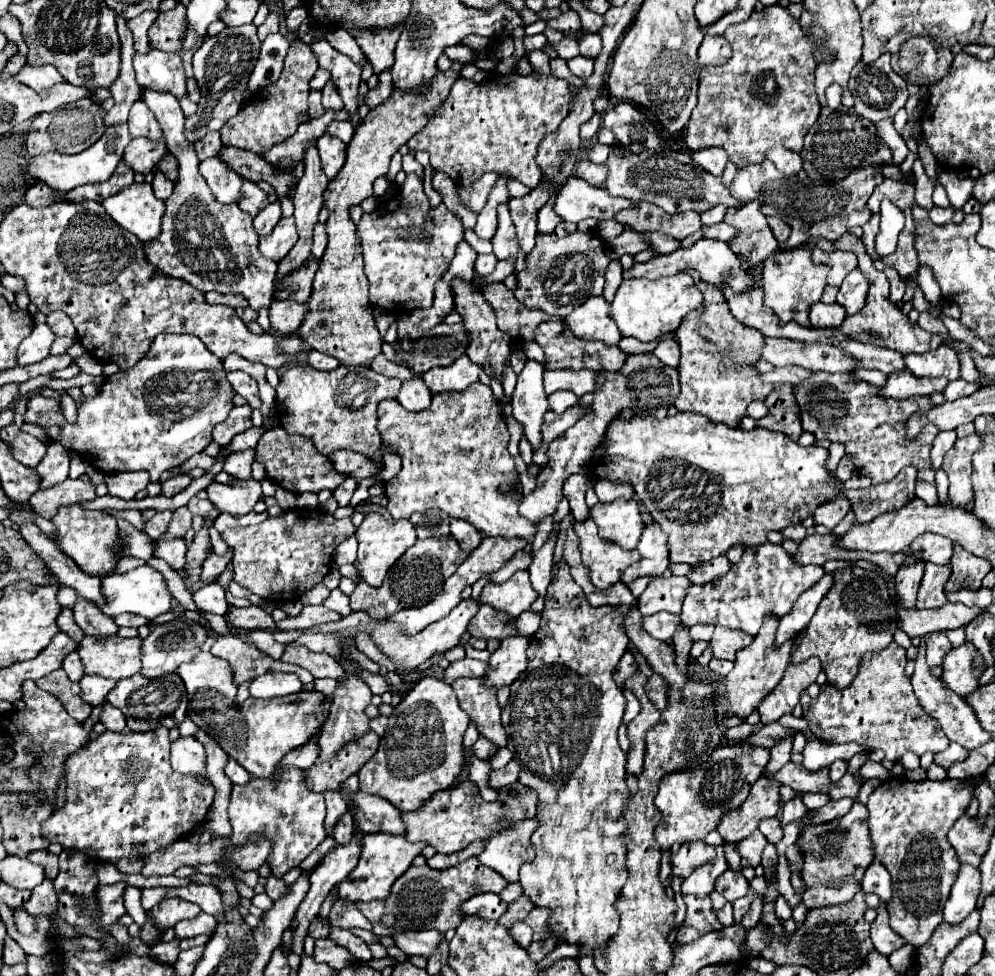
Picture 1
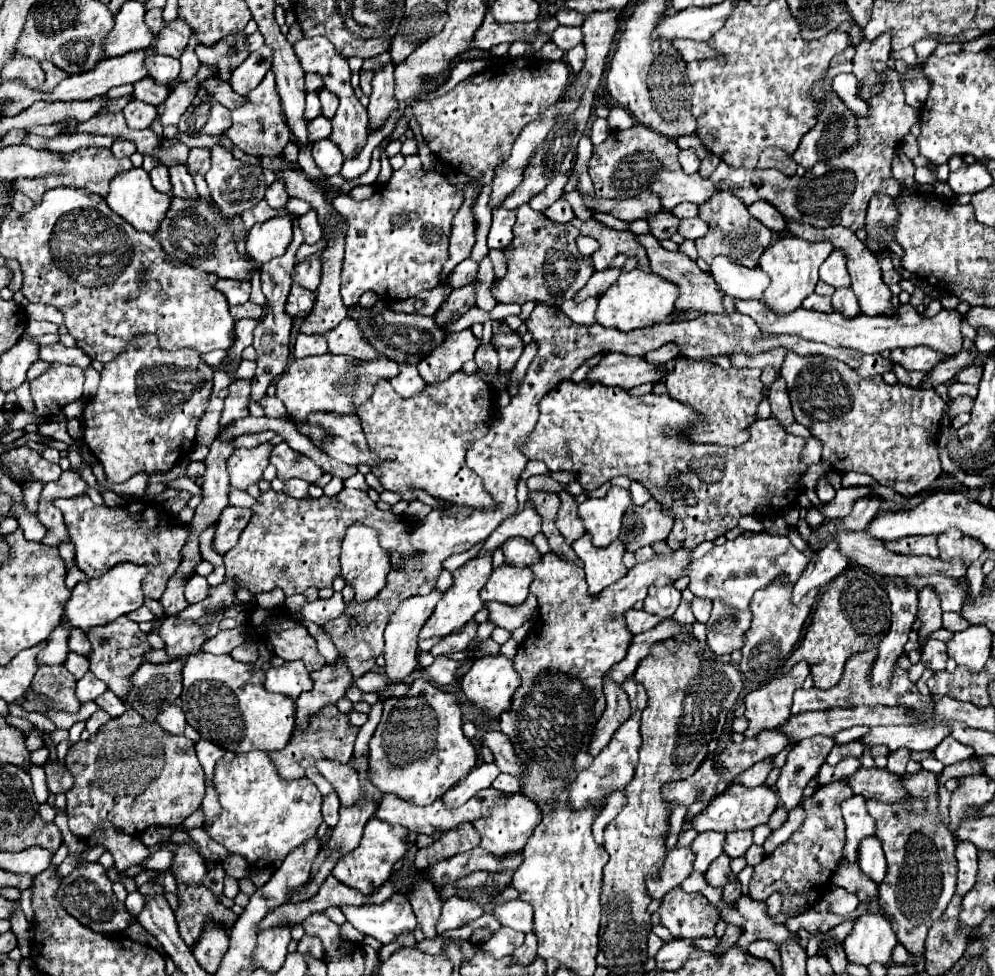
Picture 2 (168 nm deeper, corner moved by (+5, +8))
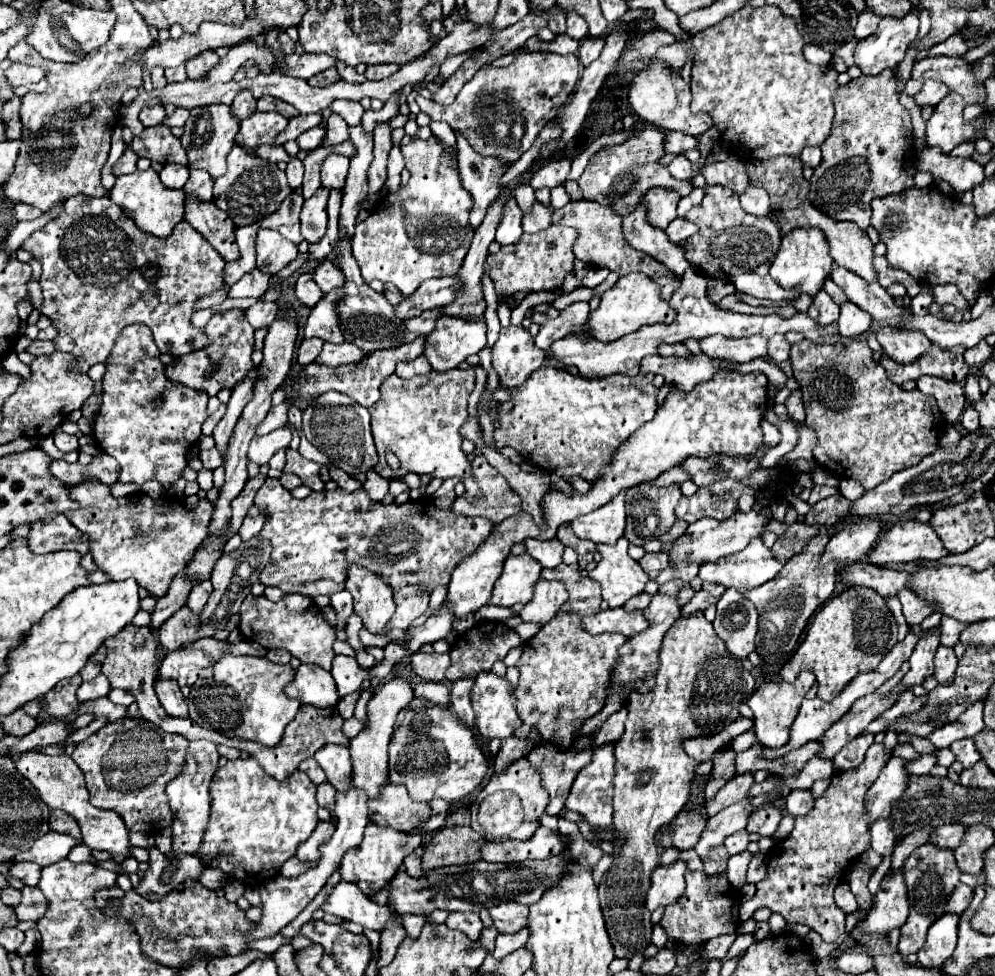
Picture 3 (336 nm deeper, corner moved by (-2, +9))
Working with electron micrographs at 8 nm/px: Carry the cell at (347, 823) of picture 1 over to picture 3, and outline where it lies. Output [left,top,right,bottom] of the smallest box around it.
[317,784,335,812]

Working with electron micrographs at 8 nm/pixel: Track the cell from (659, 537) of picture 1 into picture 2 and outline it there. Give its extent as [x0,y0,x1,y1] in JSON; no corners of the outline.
[620,499,672,553]

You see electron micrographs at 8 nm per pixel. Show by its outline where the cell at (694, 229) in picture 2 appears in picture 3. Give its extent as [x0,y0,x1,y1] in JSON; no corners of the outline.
[665,218,699,244]

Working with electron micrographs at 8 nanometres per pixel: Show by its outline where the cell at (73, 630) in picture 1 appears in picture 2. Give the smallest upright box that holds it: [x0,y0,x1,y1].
[68,627,90,655]

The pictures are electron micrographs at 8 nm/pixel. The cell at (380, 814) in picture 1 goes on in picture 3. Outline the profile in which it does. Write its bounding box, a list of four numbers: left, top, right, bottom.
[315,746,351,792]

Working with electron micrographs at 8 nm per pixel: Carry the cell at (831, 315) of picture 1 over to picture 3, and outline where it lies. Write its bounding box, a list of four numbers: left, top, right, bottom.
[807,290,839,326]

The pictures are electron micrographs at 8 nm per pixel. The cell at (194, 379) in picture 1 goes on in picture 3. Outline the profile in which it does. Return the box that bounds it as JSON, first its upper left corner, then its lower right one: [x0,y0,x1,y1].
[93,324,207,484]

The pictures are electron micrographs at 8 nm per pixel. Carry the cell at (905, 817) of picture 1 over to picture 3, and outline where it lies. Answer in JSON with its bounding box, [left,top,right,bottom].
[899,844,961,956]

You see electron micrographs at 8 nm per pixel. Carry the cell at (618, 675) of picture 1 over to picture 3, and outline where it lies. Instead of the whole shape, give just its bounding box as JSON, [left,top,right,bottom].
[527,736,593,814]

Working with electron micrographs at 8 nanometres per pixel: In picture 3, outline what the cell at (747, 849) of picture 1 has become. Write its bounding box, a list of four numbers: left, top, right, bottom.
[723,830,749,856]

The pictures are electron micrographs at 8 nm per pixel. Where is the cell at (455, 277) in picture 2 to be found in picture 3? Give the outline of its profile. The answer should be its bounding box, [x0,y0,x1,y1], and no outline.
[395,276,459,320]

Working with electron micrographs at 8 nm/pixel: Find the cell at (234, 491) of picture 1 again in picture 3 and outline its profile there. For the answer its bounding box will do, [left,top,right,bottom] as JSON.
[249,426,293,466]

